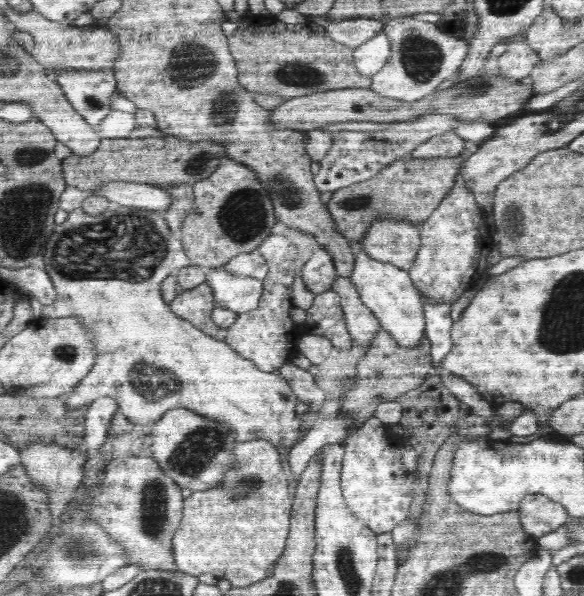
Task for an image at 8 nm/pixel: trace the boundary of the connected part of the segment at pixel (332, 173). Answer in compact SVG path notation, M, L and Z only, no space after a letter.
M425 115L415 121L404 121L394 123L385 130L378 132L357 132L357 130L343 130L337 132L332 140L331 150L321 160L321 168L313 176L315 187L319 192L335 192L341 188L351 186L356 182L363 182L373 178L377 172L390 166L395 160L409 157L419 144L427 142L431 137L454 131L461 126L463 121L449 117L449 115Z

